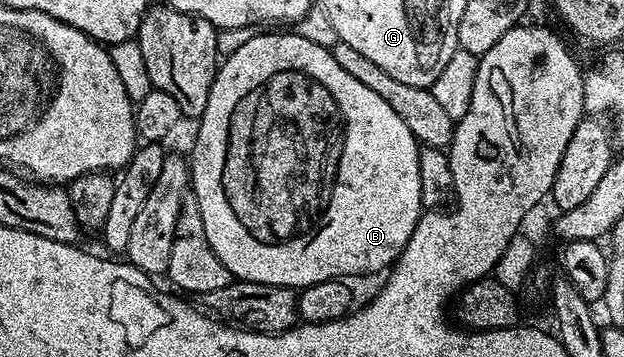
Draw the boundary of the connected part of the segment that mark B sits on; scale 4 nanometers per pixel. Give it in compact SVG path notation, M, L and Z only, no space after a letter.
M292 31L292 33L260 33L258 35L256 33L250 37L248 42L242 43L232 54L225 56L219 62L216 78L210 87L210 99L206 99L206 111L199 117L197 125L200 126L196 129L196 146L192 149L192 157L190 156L190 193L200 208L202 227L206 227L206 239L210 243L214 255L218 259L222 259L222 263L232 272L233 278L256 283L270 283L271 285L286 285L290 289L299 291L305 285L337 279L353 279L352 277L356 276L357 273L376 273L379 269L384 268L384 270L387 270L404 250L414 227L420 222L422 206L420 204L418 155L421 148L418 146L416 137L410 131L410 127L406 127L406 123L402 123L402 119L398 119L398 114L390 108L390 103L386 103L386 99L382 99L382 95L370 91L370 87L358 83L358 79L354 79L354 75L342 71L342 67L338 67L338 59L334 59L331 48L324 48L319 46L317 42L311 42L310 39L304 38L299 31Z

